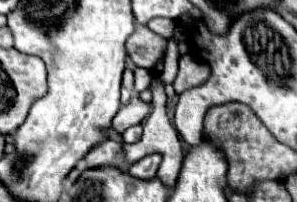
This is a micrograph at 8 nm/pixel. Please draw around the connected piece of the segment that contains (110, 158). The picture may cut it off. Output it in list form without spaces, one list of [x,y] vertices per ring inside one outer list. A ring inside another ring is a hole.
[[[110,140],[110,142],[102,142],[100,146],[96,146],[94,150],[88,152],[88,156],[84,158],[88,168],[98,168],[98,166],[114,166],[122,172],[128,172],[130,164],[126,162],[124,154],[122,154],[122,142]]]

